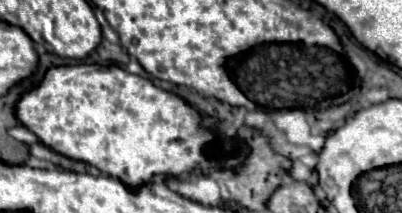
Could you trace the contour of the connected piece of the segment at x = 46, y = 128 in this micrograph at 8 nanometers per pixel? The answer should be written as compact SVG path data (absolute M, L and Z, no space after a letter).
M76 64L50 68L44 80L20 98L16 114L18 120L42 140L42 144L66 158L96 166L100 172L122 180L130 190L138 190L138 186L148 184L156 174L174 176L190 174L190 170L210 174L214 170L212 164L206 164L202 154L202 146L206 146L206 142L214 136L212 130L204 128L204 116L180 96L154 86L150 78L126 72L118 64Z

